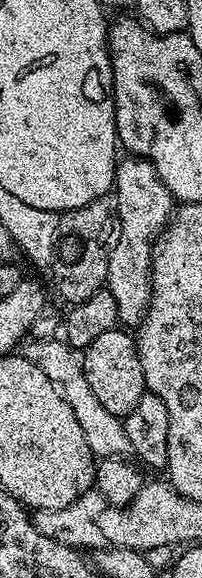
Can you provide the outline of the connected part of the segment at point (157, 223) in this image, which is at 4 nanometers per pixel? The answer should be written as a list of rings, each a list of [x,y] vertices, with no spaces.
[[[124,157],[116,164],[114,194],[120,214],[118,245],[110,253],[106,288],[114,295],[121,324],[139,324],[152,300],[152,249],[172,218],[174,200],[149,159]]]

